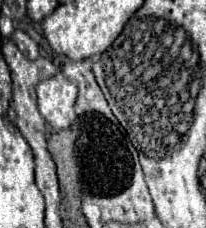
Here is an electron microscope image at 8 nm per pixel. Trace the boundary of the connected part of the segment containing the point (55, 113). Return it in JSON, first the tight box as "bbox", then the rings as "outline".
{"bbox":[36,76,78,130],"outline":[[[52,76],[38,82],[36,86],[38,110],[54,130],[68,128],[76,120],[74,114],[76,94],[78,94],[76,86],[66,78]]]}

